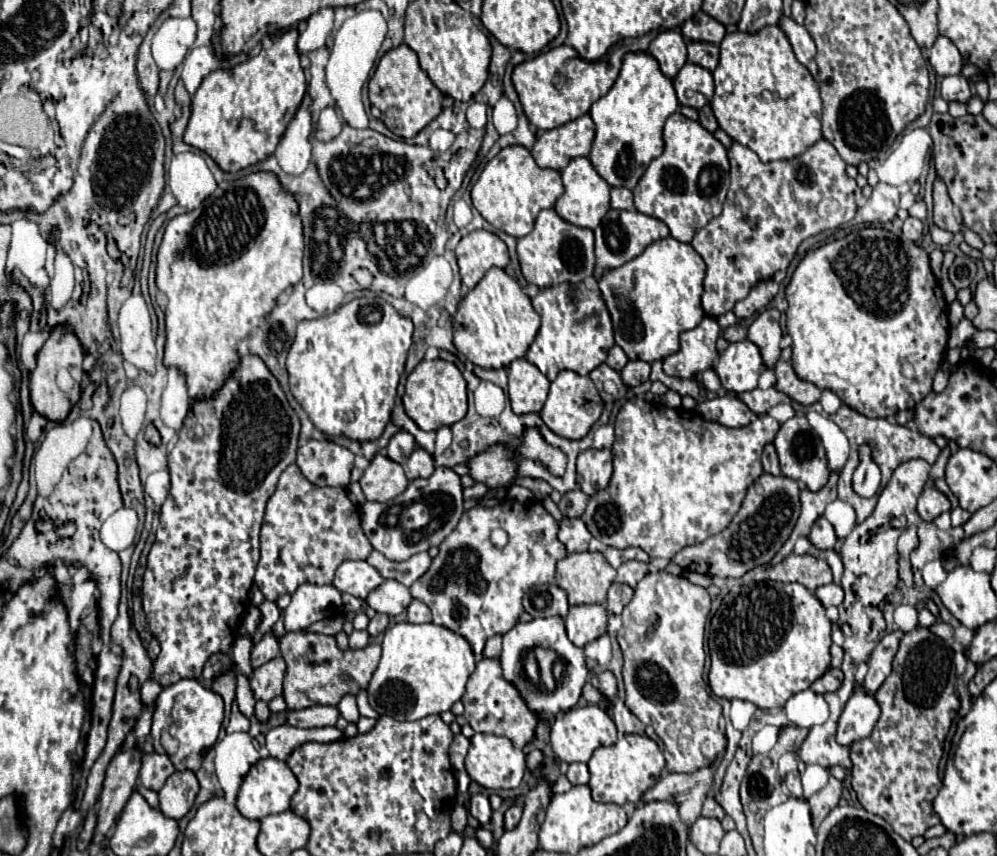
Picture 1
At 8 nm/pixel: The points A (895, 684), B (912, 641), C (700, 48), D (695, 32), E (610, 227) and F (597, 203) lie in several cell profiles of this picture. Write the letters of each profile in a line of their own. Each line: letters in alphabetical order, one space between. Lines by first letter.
A B
C
D
E
F

